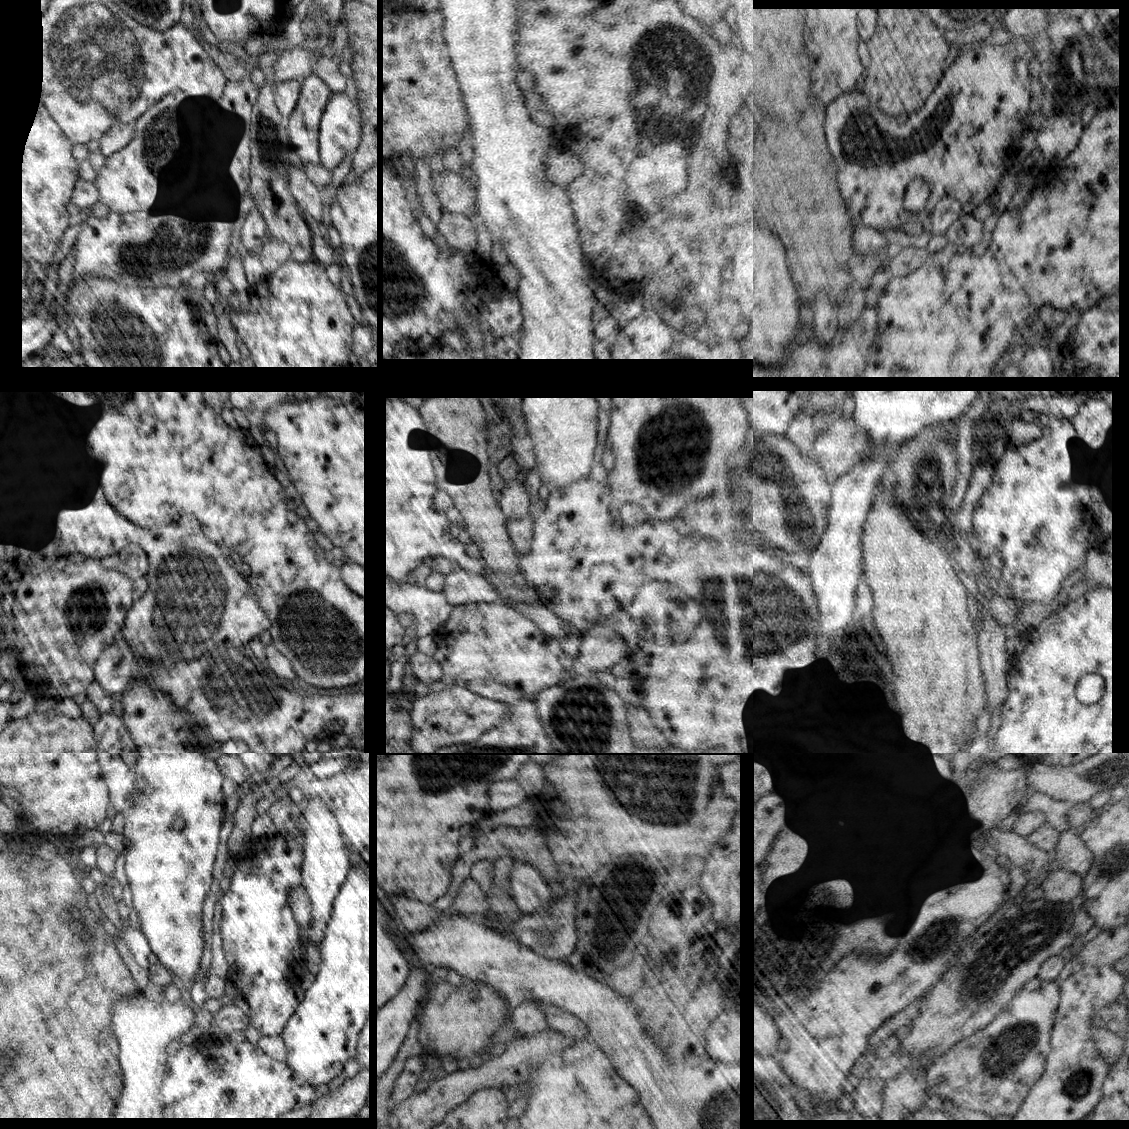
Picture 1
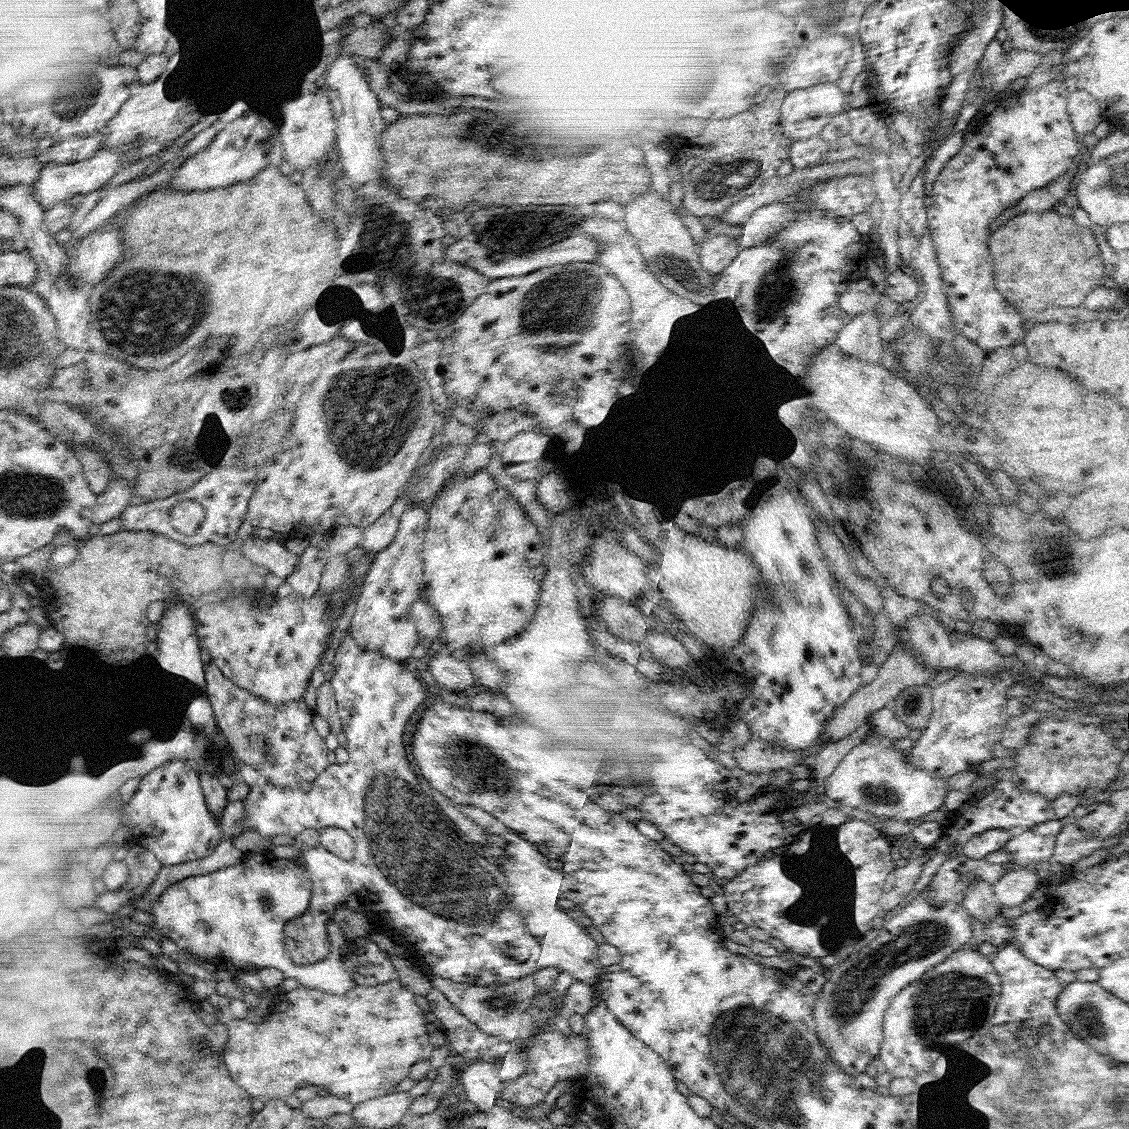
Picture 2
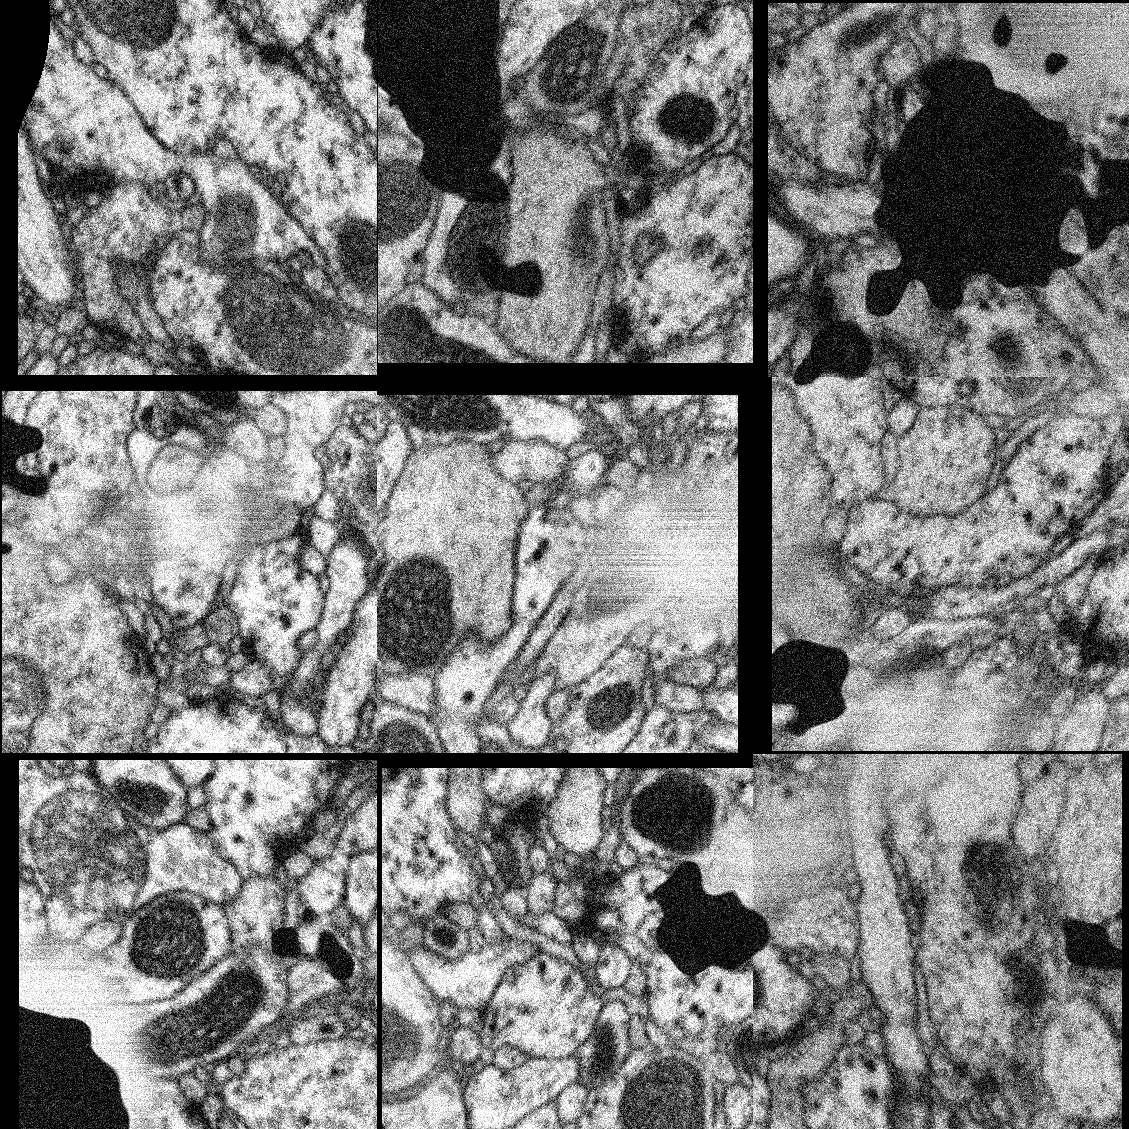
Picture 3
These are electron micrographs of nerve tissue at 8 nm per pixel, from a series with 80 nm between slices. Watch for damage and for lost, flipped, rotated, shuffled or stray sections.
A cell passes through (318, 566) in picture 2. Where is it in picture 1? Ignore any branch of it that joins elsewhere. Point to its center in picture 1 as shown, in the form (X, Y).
(506, 794)

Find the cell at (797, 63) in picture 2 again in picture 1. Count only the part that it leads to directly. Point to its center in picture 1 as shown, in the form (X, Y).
(1103, 341)

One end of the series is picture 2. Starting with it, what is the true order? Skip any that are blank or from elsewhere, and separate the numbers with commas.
2, 3, 1

